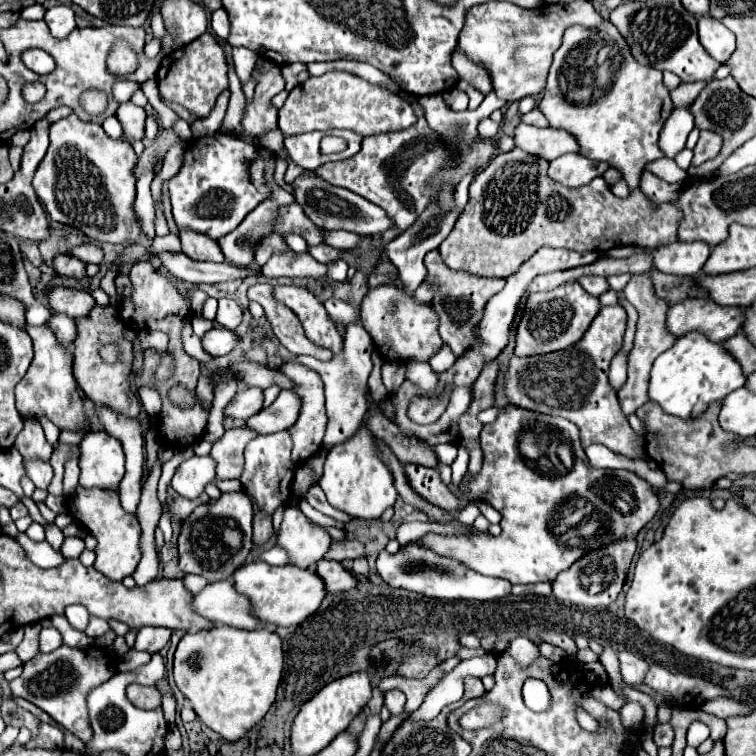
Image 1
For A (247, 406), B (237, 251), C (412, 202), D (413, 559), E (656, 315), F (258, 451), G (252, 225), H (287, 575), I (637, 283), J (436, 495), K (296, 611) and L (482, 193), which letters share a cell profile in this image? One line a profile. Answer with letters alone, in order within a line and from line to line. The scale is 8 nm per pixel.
A
B G
C
D
E I
F
H K
J
L

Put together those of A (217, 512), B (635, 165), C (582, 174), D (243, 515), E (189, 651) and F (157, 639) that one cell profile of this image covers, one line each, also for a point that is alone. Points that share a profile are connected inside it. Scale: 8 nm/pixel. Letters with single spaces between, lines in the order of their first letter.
A D
B
C
E
F

